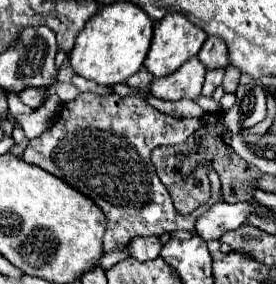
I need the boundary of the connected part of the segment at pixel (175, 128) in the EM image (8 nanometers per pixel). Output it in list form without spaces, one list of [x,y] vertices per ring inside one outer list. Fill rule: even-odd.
[[[79,94],[77,100],[67,102],[61,106],[61,110],[57,112],[53,124],[37,138],[29,140],[25,152],[23,152],[23,160],[35,166],[45,166],[45,170],[57,178],[61,178],[63,182],[67,182],[69,186],[73,186],[75,190],[79,190],[81,194],[85,194],[87,198],[91,198],[105,214],[107,224],[105,224],[105,236],[103,236],[103,250],[111,252],[111,250],[121,250],[127,248],[129,242],[137,236],[161,236],[165,232],[175,232],[175,230],[195,230],[195,222],[197,218],[207,212],[207,208],[215,202],[219,202],[219,176],[217,172],[209,172],[209,180],[211,180],[211,198],[207,204],[199,206],[195,212],[191,212],[189,216],[181,216],[171,200],[171,194],[167,188],[163,188],[153,164],[151,164],[151,150],[155,146],[169,146],[169,144],[181,144],[185,142],[195,130],[199,130],[203,126],[201,120],[193,120],[193,118],[173,118],[167,114],[161,114],[159,110],[155,110],[145,98],[143,94],[135,94],[135,96],[117,96],[117,94]],[[109,98],[117,98],[117,102],[121,104],[121,120],[123,122],[109,122]]]

